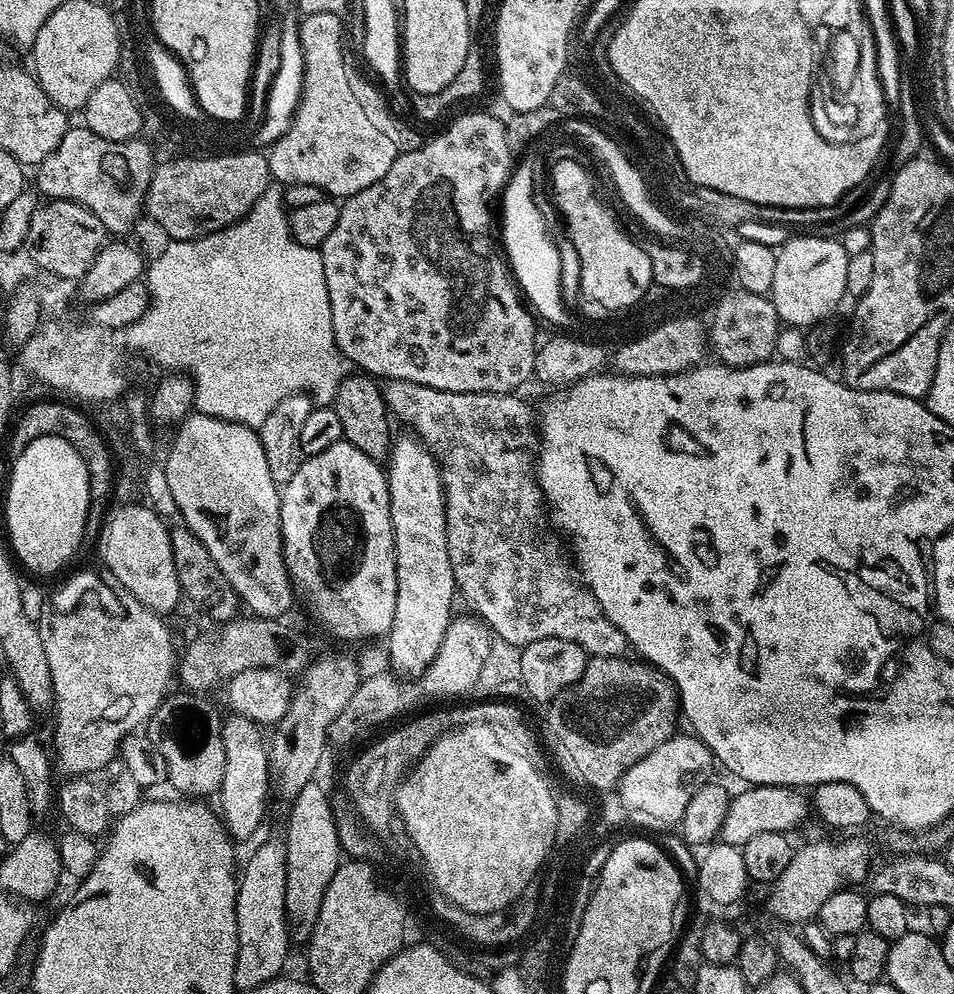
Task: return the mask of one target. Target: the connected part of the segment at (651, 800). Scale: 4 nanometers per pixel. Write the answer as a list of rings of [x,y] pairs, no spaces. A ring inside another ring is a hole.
[[[677,734],[670,737],[658,750],[650,750],[646,758],[634,762],[626,774],[622,774],[618,785],[620,800],[632,812],[645,816],[648,820],[657,820],[660,824],[679,825],[694,790],[709,783],[708,776],[714,769],[712,751],[694,734]]]

